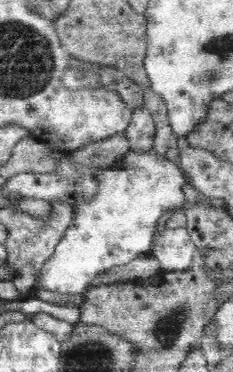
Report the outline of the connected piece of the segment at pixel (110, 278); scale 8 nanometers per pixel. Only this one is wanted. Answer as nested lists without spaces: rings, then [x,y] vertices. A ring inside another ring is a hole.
[[[142,253],[136,256],[132,262],[124,264],[124,266],[116,267],[104,274],[100,274],[88,288],[92,285],[103,285],[114,282],[119,282],[120,279],[134,280],[134,279],[147,279],[151,276],[157,275],[161,272],[160,261],[149,253]]]

